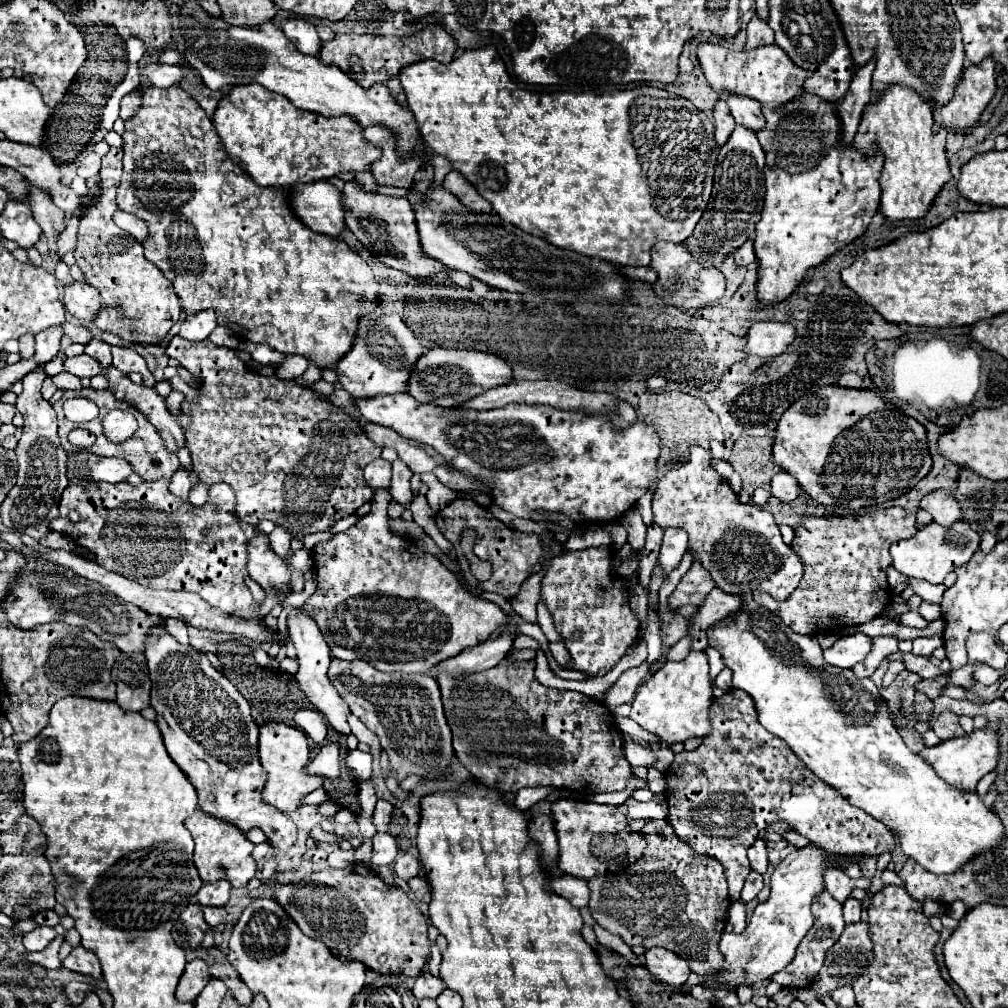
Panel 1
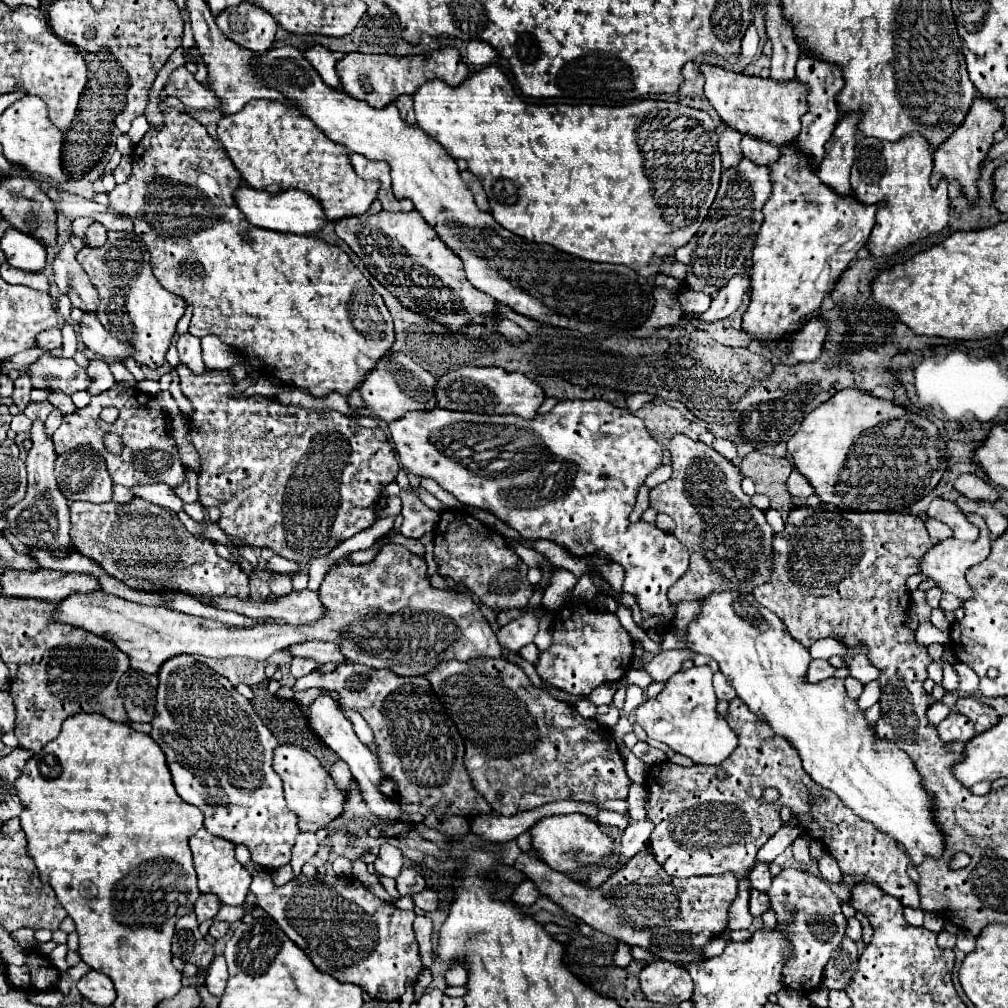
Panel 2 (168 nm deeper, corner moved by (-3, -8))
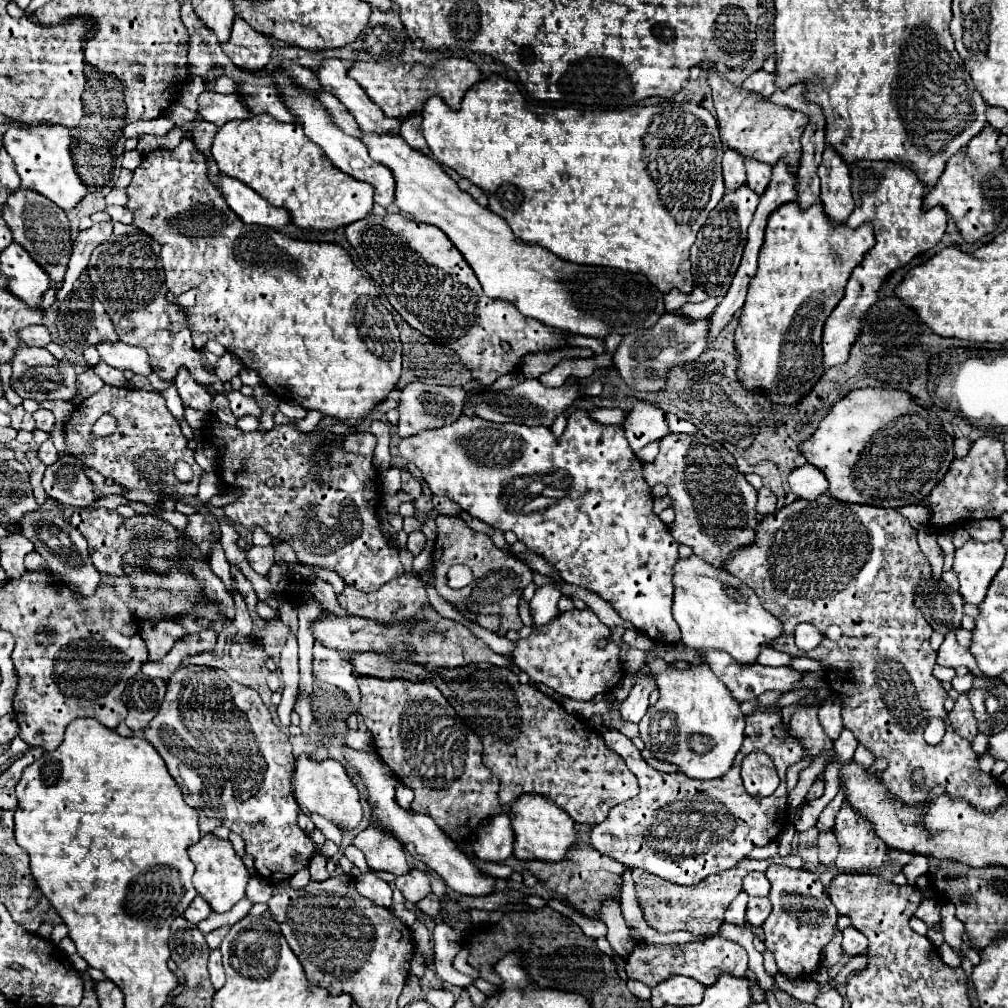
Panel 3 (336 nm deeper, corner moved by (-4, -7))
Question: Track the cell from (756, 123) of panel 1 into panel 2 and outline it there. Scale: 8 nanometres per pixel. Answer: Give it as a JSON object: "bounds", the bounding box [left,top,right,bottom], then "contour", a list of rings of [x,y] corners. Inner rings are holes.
{"bounds":[742,136,780,164],"contour":[[[742,136],[742,152],[746,158],[754,160],[756,164],[770,164],[778,160],[780,150],[772,144],[766,144],[764,140],[754,140],[754,136]]]}

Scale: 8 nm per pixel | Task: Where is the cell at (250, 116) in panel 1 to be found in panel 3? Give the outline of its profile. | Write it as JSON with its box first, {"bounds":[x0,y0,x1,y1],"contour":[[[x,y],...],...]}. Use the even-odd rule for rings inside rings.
{"bounds":[211,113,373,231],"contour":[[[265,113],[245,119],[245,121],[229,121],[217,131],[211,153],[221,173],[249,185],[263,199],[267,199],[273,207],[283,207],[289,213],[291,223],[301,229],[333,231],[337,227],[355,223],[371,213],[373,187],[369,183],[357,181],[345,175],[343,171],[335,169],[329,163],[329,159],[323,155],[323,151],[315,143],[311,143],[311,139],[307,139],[299,123],[279,123],[271,119],[271,115],[265,115]]]}

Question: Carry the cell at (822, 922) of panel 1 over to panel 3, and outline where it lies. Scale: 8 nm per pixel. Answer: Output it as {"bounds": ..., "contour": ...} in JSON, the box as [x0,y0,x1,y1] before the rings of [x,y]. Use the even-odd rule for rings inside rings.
{"bounds":[763,865,837,977],"contour":[[[769,865],[765,877],[771,883],[769,901],[773,905],[771,915],[763,923],[765,945],[773,951],[779,973],[787,977],[811,975],[817,971],[821,961],[823,947],[831,941],[833,929],[837,923],[837,911],[831,899],[827,897],[825,887],[819,877],[805,869],[789,869],[783,865]]]}

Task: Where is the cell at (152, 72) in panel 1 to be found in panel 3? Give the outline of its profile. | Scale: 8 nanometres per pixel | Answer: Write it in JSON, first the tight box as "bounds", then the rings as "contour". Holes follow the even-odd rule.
{"bounds":[199,91,251,127],"contour":[[[203,91],[199,95],[199,115],[217,127],[223,127],[227,121],[233,121],[233,119],[251,117],[247,107],[243,107],[243,101],[239,99],[239,95],[219,95],[209,91]]]}

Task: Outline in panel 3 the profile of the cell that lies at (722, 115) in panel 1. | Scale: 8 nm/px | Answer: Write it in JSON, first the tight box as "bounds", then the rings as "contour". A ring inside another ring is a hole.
{"bounds":[723,149,747,191],"contour":[[[725,149],[725,155],[723,155],[723,179],[725,179],[727,191],[735,191],[735,187],[743,187],[747,179],[743,157],[729,149]]]}

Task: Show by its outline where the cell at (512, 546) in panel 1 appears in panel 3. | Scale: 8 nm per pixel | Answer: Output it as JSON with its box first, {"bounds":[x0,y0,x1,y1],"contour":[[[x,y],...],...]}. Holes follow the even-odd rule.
{"bounds":[433,515,533,637],"contour":[[[439,515],[435,521],[437,521],[437,539],[435,539],[435,553],[433,553],[433,569],[435,569],[435,579],[437,579],[435,585],[437,585],[439,595],[463,615],[469,615],[469,613],[499,615],[501,627],[495,631],[499,637],[503,637],[511,629],[519,631],[523,627],[523,623],[519,619],[517,605],[523,595],[523,589],[529,583],[533,583],[531,569],[523,561],[515,559],[513,555],[507,555],[501,549],[497,549],[489,535],[471,531],[465,525],[465,521],[461,521],[459,517]],[[457,563],[463,563],[463,565],[471,567],[471,571],[473,571],[471,585],[467,585],[463,589],[451,589],[445,581],[449,567],[457,565]]]}

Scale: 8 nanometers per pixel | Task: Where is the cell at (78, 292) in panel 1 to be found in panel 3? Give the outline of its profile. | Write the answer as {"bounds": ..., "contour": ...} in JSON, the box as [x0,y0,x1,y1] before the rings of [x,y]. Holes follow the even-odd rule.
{"bounds":[97,343,153,375],"contour":[[[101,343],[97,345],[97,351],[103,361],[107,361],[111,367],[121,371],[133,371],[135,375],[151,375],[153,367],[149,363],[147,351],[139,347],[131,347],[125,343]]]}

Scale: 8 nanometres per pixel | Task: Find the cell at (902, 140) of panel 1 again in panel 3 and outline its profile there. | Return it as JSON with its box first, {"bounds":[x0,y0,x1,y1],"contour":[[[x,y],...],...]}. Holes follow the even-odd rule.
{"bounds":[823,161,947,367],"contour":[[[861,161],[855,163],[851,167],[851,181],[853,181],[853,199],[855,199],[855,211],[849,215],[847,219],[847,227],[857,229],[863,223],[871,223],[873,225],[873,233],[875,233],[875,247],[867,253],[867,257],[863,259],[863,263],[859,267],[855,267],[845,297],[841,299],[841,303],[835,307],[835,311],[827,317],[825,321],[825,329],[823,329],[823,363],[825,367],[835,367],[835,365],[843,365],[849,359],[849,351],[851,345],[855,343],[855,339],[859,337],[859,331],[863,329],[863,315],[879,301],[879,291],[883,281],[895,273],[897,269],[905,267],[911,263],[911,259],[915,255],[921,255],[929,249],[933,249],[947,227],[947,213],[941,207],[933,207],[933,211],[923,211],[923,195],[925,195],[925,185],[917,179],[917,175],[897,163],[887,163],[887,161],[877,161],[877,163],[869,163],[869,161]]]}

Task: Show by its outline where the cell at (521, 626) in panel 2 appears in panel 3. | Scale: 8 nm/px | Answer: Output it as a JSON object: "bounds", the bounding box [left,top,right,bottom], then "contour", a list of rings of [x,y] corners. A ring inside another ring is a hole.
{"bounds":[531,583,561,627],"contour":[[[553,583],[547,585],[537,585],[535,595],[531,599],[531,615],[535,619],[535,627],[541,627],[545,623],[549,623],[555,615],[559,615],[557,611],[557,601],[561,599],[561,589]]]}

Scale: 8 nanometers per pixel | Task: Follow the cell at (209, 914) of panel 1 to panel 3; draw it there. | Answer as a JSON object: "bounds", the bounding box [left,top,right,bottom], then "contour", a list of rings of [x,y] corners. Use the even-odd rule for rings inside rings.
{"bounds":[205,927,229,949],"contour":[[[219,927],[219,929],[211,931],[211,933],[205,937],[205,939],[207,939],[207,947],[209,947],[209,949],[217,949],[217,947],[221,945],[223,937],[227,935],[227,931],[229,931],[229,927]]]}

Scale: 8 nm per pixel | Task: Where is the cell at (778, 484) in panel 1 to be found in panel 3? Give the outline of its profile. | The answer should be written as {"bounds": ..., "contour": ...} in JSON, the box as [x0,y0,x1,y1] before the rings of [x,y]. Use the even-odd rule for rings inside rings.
{"bounds":[789,463,827,501],"contour":[[[805,463],[789,473],[789,485],[797,497],[813,501],[827,491],[827,477],[815,465]]]}

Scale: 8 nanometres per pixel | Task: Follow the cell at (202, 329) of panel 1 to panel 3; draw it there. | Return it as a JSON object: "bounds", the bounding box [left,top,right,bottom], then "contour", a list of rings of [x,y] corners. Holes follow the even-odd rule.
{"bounds":[173,369,211,413],"contour":[[[181,369],[179,375],[175,377],[173,381],[179,397],[181,397],[181,403],[183,407],[191,407],[191,409],[197,409],[197,411],[205,411],[205,413],[211,413],[211,395],[207,393],[207,389],[203,385],[199,385],[197,381],[193,381],[191,373]]]}

